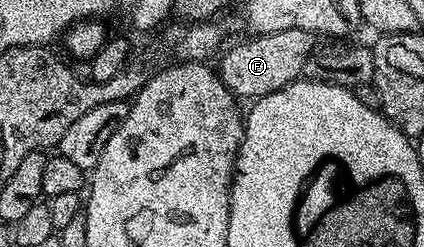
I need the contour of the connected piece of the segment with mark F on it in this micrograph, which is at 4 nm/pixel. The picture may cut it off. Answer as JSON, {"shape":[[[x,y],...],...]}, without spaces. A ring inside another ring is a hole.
{"shape":[[[282,29],[282,33],[247,38],[234,44],[228,52],[225,50],[219,56],[218,66],[218,74],[224,84],[241,100],[255,101],[296,82],[304,75],[304,62],[314,51],[314,37],[302,29]]]}

